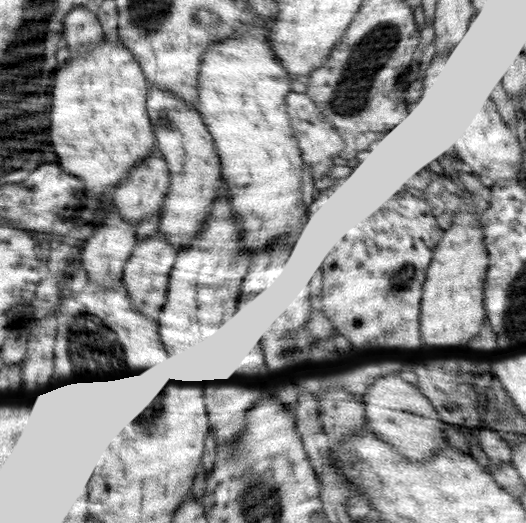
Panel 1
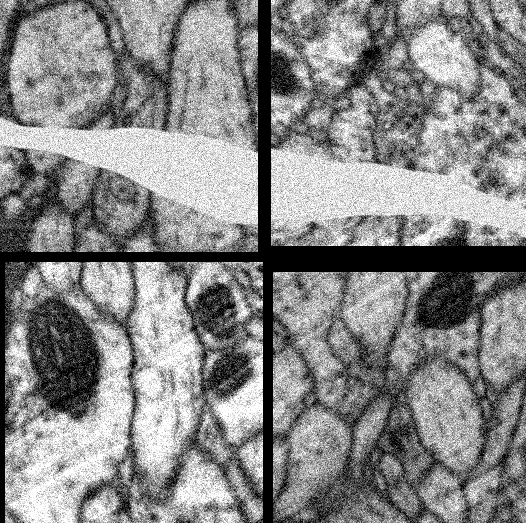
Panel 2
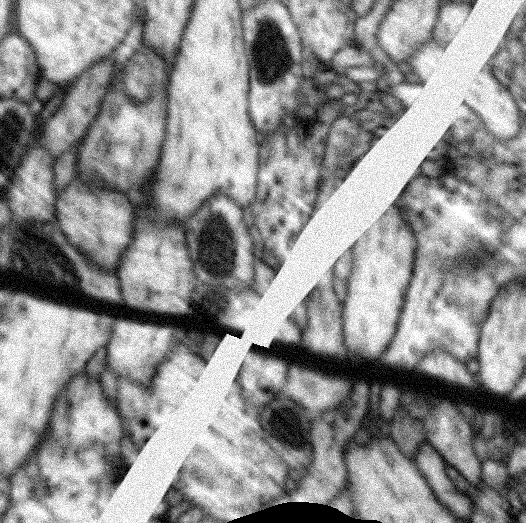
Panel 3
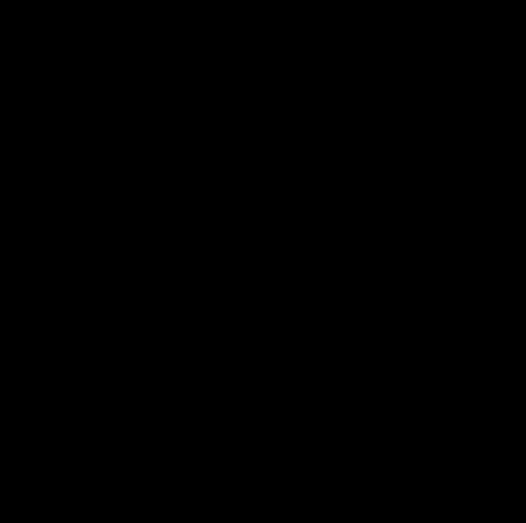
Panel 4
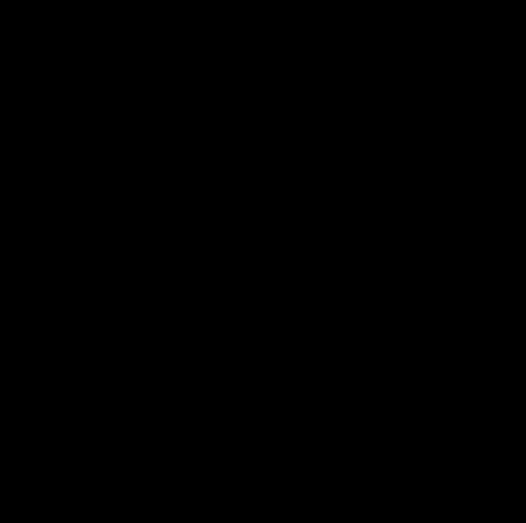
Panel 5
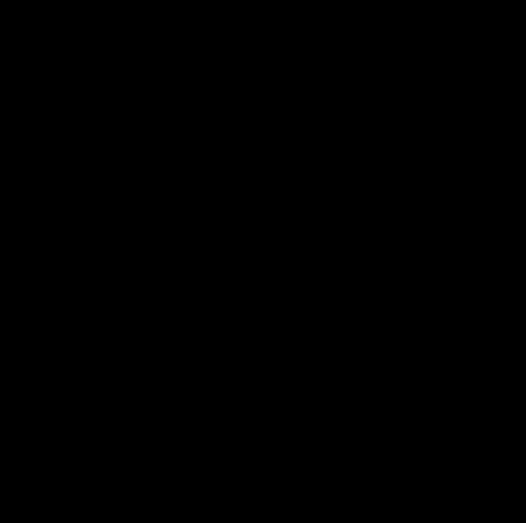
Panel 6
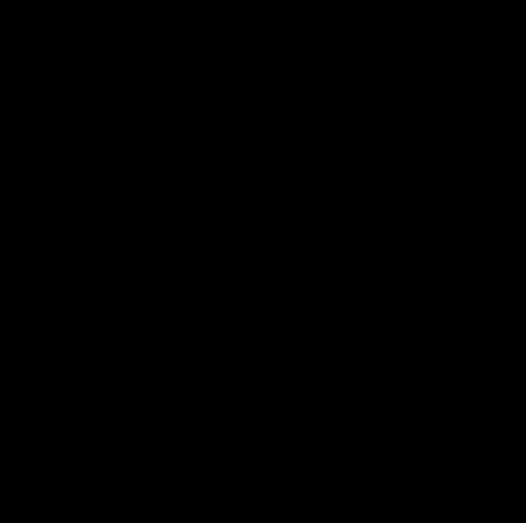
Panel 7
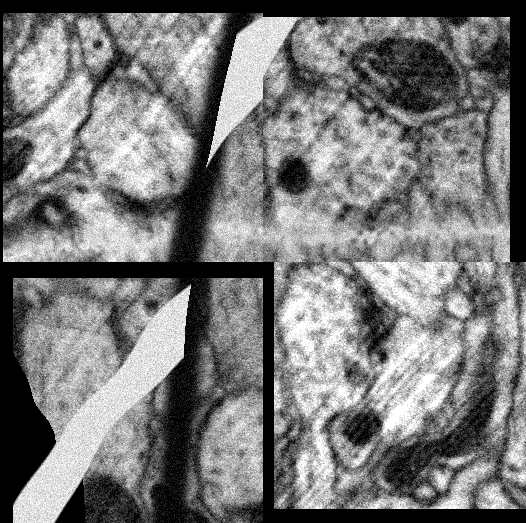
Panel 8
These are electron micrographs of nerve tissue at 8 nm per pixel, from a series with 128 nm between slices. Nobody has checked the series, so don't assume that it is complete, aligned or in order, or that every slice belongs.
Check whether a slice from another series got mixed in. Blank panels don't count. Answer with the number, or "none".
none

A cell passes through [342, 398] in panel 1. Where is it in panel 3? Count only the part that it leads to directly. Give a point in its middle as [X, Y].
[264, 371]

